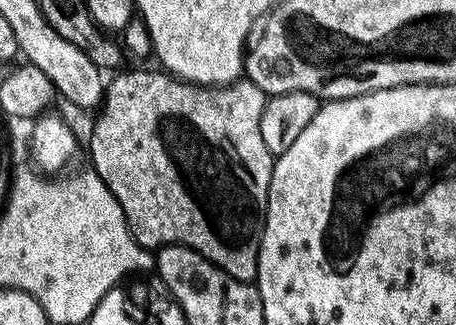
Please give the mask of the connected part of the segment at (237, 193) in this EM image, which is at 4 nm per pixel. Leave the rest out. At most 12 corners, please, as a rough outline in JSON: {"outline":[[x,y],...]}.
{"outline":[[109,77],[92,170],[142,248],[258,279],[268,96]]}

